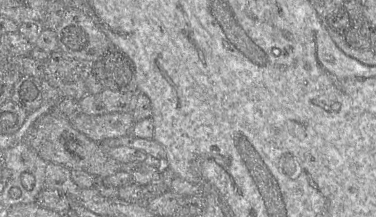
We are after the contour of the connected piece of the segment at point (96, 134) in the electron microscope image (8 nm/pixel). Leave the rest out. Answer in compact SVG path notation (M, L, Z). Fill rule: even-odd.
M114 112L102 115L80 113L71 124L94 142L120 138L131 133L135 120L132 113Z

